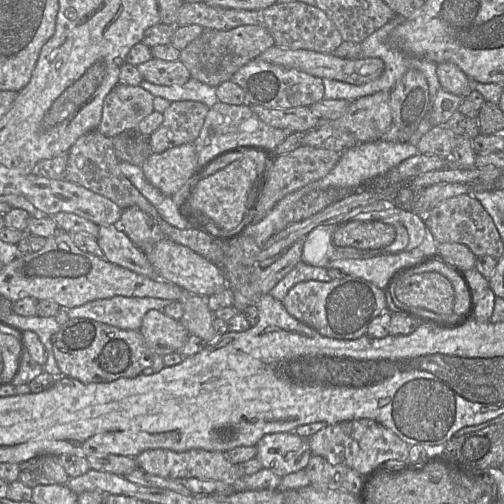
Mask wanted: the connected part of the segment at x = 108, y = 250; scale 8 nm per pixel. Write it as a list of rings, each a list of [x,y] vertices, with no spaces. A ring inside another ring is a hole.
[[[118,224],[99,226],[96,239],[104,258],[153,280],[162,279],[154,270],[146,254],[122,231]]]

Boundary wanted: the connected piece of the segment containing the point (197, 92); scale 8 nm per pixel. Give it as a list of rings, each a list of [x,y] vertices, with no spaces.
[[[192,77],[183,85],[156,85],[144,79],[139,85],[153,96],[163,97],[170,102],[198,101],[204,103],[208,108],[218,102],[216,87],[204,84]]]

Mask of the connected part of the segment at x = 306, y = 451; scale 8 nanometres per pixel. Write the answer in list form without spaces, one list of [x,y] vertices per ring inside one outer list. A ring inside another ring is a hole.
[[[295,432],[266,434],[256,447],[256,458],[263,467],[281,478],[304,469],[312,455],[308,438],[303,438]]]

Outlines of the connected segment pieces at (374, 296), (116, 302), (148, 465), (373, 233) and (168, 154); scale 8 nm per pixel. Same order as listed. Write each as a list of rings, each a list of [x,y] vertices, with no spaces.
[[[346,275],[329,282],[308,280],[293,286],[282,300],[288,313],[300,322],[317,330],[326,337],[335,339],[357,339],[367,334],[369,323],[383,312],[388,312],[385,289],[381,289],[363,278]]]
[[[114,296],[90,301],[66,312],[69,319],[88,318],[120,329],[139,331],[149,310],[163,311],[171,302],[161,298]]]
[[[156,448],[156,449],[148,449],[141,452],[135,457],[135,460],[137,462],[138,468],[143,469],[144,471],[150,474],[168,479],[197,478],[200,480],[214,480],[214,481],[221,481],[226,484],[233,484],[243,476],[248,476],[240,474],[240,468],[238,464],[231,463],[227,459],[225,452],[221,451],[191,449],[183,452],[175,452],[164,448]]]
[[[354,221],[333,233],[333,243],[341,247],[378,249],[390,245],[396,236],[395,228],[379,221]]]
[[[185,143],[172,147],[162,153],[152,153],[141,165],[145,178],[164,195],[172,196],[188,180],[193,178],[197,168],[197,156],[194,143]]]

